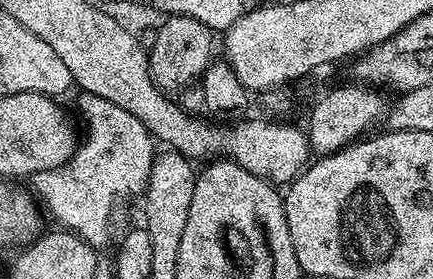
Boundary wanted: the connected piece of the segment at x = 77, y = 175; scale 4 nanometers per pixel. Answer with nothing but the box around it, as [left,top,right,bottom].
[35,92,158,247]

